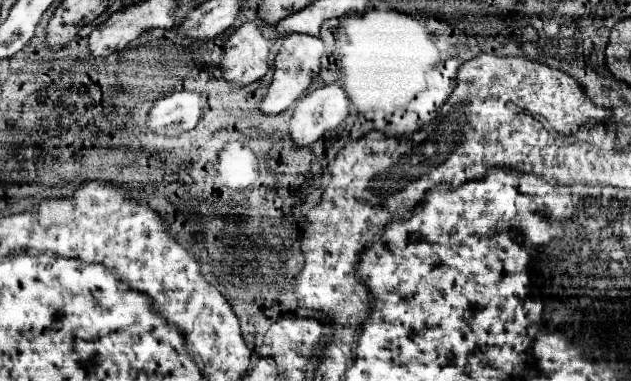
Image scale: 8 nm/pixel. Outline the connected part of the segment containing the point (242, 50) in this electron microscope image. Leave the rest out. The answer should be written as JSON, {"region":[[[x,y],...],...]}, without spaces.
{"region":[[[247,21],[233,31],[225,43],[225,57],[221,61],[223,77],[237,85],[249,85],[269,71],[271,43],[261,35],[261,29]]]}

